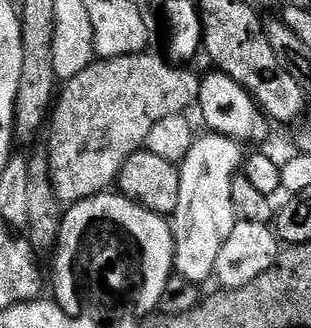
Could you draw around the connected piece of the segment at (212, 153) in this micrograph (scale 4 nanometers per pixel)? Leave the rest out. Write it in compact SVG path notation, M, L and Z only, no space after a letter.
M204 133L196 137L193 146L185 160L179 164L181 176L180 200L177 208L170 215L171 232L174 236L174 271L185 279L196 284L203 284L214 275L218 253L224 247L225 240L229 240L229 232L233 232L235 223L235 209L233 208L233 180L240 173L245 162L244 143L238 138L227 138L223 134Z

